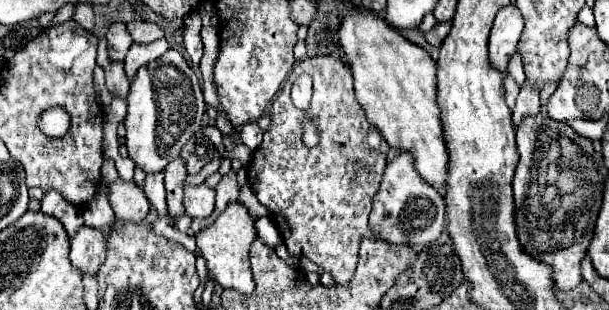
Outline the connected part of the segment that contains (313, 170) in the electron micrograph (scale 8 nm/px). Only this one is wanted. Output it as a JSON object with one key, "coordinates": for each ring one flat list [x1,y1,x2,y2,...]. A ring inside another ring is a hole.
{"coordinates":[[337,49,329,55,309,57,295,65,283,89,271,103,271,117,273,125,269,131,265,131,263,143,253,151,253,157,247,165,249,185,255,187,257,201,269,209,269,217,279,229,289,255,307,257,309,261,321,265,327,273,331,273,335,283,345,285,355,273,361,239,371,237,367,215,371,211,371,199,381,183,387,165,389,145,381,137,381,133,367,121,363,107,353,97,353,75,349,65,339,57],[301,73,307,73,313,79,313,97,307,111,297,109,289,97,291,85],[307,119,311,119,319,127,319,145,313,149,305,147,301,141,303,123]]}

